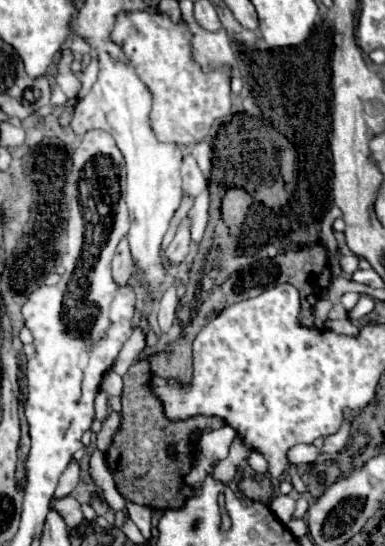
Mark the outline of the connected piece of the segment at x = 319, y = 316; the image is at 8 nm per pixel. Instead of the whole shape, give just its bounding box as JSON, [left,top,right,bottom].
[313,300,331,328]

